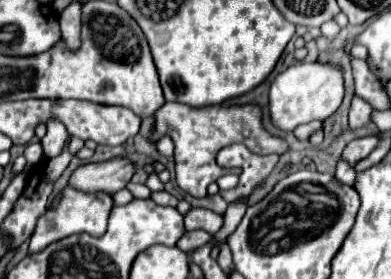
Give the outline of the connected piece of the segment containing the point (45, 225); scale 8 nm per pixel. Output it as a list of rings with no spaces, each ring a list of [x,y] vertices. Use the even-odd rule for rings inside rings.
[[[64,187],[60,191],[60,199],[56,205],[48,207],[46,213],[38,219],[34,235],[30,237],[30,253],[42,251],[44,245],[54,243],[56,239],[64,239],[74,233],[90,233],[90,235],[104,235],[110,209],[114,207],[112,195],[108,193],[86,193],[76,191],[74,187]]]

